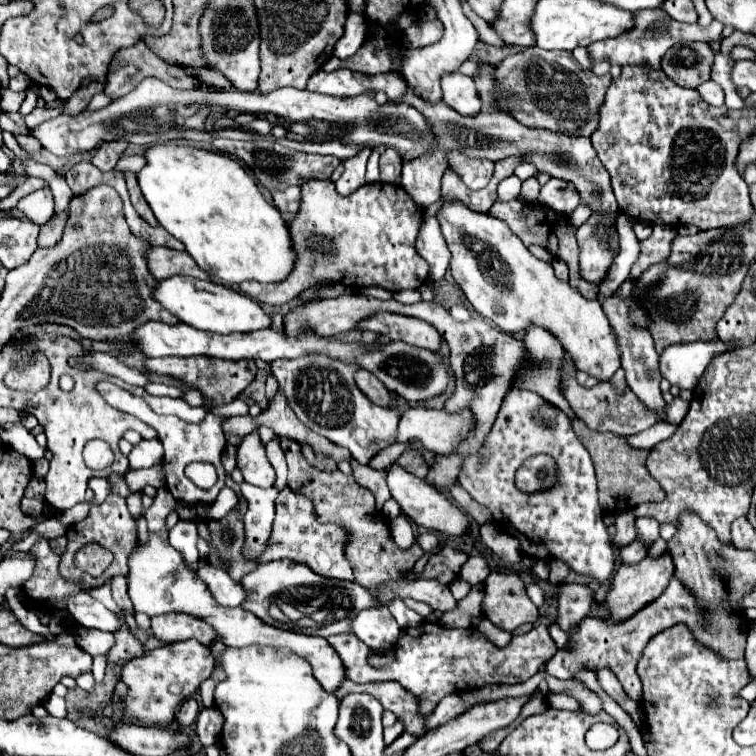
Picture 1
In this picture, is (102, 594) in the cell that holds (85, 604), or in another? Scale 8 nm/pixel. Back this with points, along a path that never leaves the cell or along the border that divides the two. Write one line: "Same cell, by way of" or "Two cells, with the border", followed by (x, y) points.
Two cells, with the border (88, 591), (94, 599), (103, 603), (110, 611), (116, 612), (118, 618), (121, 619)

